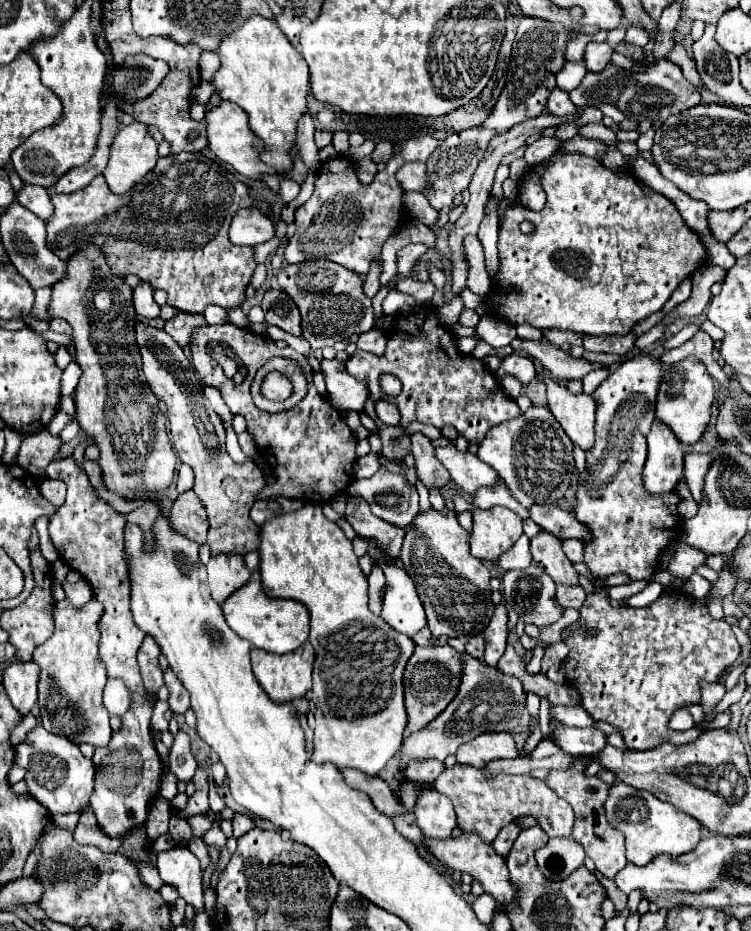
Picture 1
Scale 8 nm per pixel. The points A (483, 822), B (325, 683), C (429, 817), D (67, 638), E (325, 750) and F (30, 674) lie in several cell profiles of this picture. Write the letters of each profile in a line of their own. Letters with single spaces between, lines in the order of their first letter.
A
B E
C
D
F

